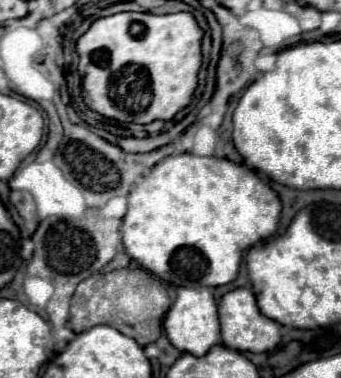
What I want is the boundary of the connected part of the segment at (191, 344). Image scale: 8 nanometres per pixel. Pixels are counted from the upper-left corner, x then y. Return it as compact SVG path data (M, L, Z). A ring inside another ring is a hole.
M178 288L176 302L164 318L164 330L172 346L180 352L190 352L194 356L204 356L214 344L222 342L218 328L218 306L208 288Z

